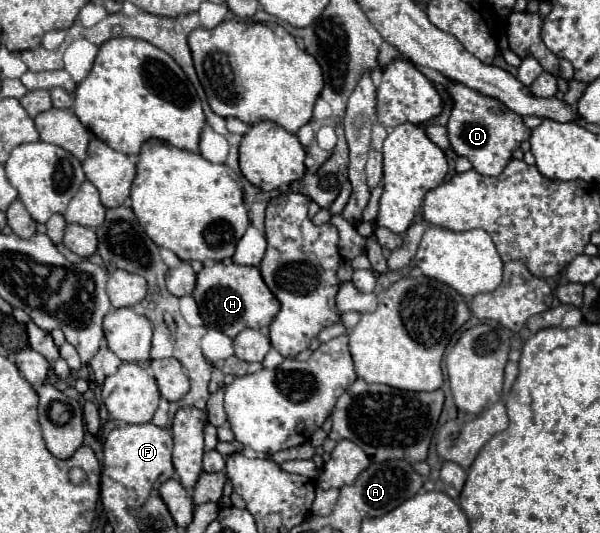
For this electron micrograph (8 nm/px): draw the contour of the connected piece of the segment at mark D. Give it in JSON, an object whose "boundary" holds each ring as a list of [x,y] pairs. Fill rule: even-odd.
{"boundary":[[[449,81],[447,93],[453,99],[451,117],[447,123],[451,149],[459,157],[467,157],[477,173],[497,177],[509,163],[513,151],[519,149],[519,145],[531,137],[531,129],[517,113],[509,111],[501,101],[497,101],[495,97],[487,97],[475,89],[469,89],[463,83]]]}

